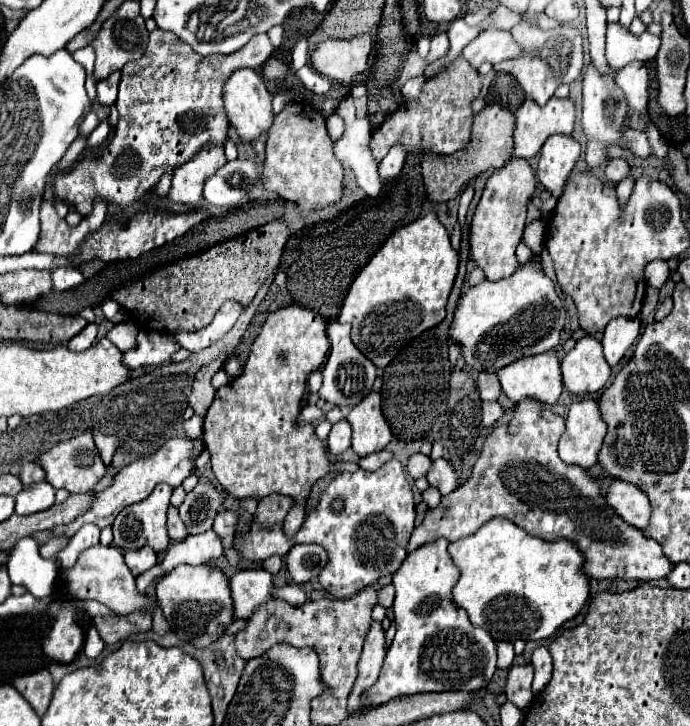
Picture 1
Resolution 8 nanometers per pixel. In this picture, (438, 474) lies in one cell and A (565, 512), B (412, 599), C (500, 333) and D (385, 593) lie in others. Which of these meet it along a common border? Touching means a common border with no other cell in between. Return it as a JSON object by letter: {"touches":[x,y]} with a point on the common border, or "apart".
{"A":{"touches":[451,491]},"B":"apart","C":"apart","D":"apart"}

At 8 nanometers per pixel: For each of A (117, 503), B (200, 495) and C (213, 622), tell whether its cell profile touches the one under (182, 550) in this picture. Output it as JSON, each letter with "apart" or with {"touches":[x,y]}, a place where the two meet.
{"A":"apart","B":{"touches":[200,533]},"C":{"touches":[180,564]}}

